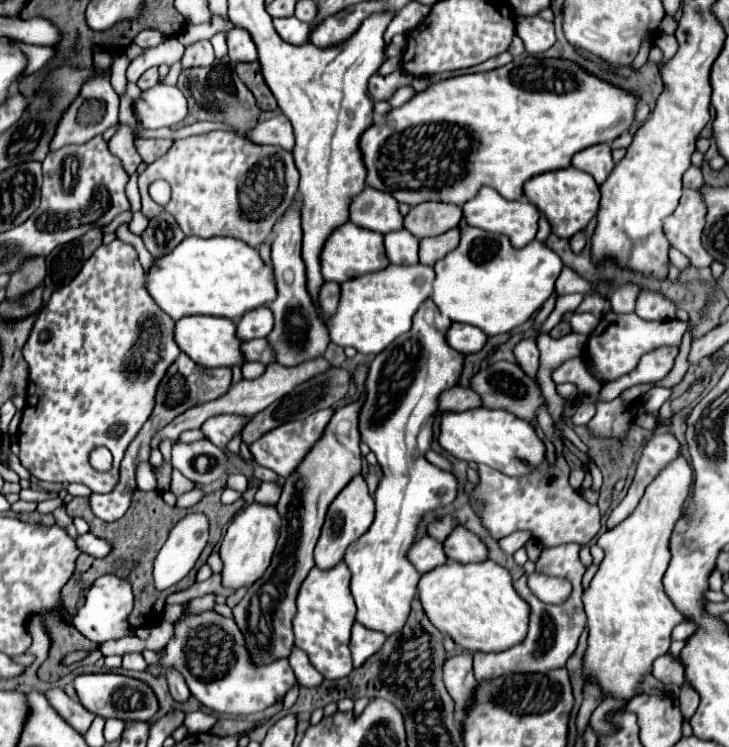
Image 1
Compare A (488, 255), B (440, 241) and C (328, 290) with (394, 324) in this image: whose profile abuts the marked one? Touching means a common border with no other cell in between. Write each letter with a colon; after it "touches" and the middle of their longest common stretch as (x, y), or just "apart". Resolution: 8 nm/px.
A: touches (433, 280)
B: touches (425, 264)
C: touches (338, 301)

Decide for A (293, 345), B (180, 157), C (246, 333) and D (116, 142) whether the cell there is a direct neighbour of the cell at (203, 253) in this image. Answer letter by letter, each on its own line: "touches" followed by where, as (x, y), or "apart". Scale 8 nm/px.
A: touches (274, 285)
B: touches (223, 235)
C: touches (251, 310)
D: apart

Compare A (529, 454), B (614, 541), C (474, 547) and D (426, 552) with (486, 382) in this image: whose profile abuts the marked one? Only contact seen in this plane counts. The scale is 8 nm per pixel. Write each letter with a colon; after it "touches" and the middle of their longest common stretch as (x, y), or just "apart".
A: touches (508, 412)
B: apart
C: apart
D: apart

